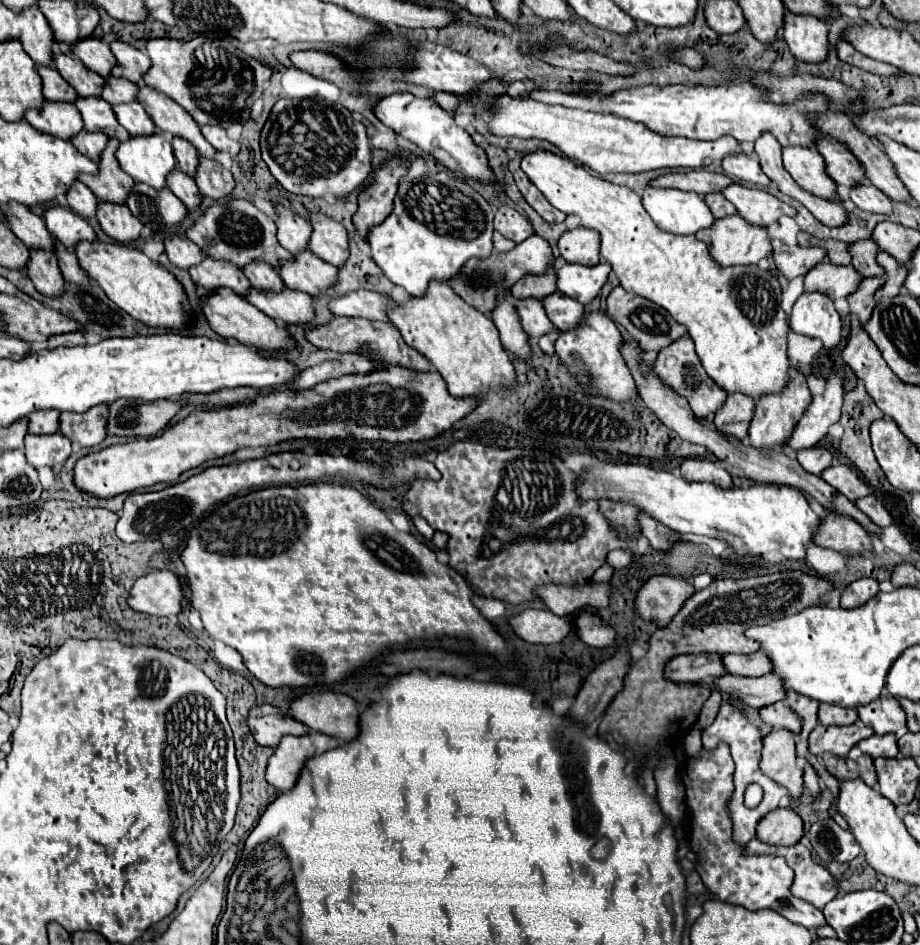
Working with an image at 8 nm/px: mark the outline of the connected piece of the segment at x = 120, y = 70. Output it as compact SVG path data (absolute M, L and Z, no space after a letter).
M114 41L110 49L116 57L116 65L112 67L110 73L114 77L126 77L132 83L142 81L142 73L146 73L146 69L150 67L150 59L146 57L146 53L132 45L118 43L118 41Z

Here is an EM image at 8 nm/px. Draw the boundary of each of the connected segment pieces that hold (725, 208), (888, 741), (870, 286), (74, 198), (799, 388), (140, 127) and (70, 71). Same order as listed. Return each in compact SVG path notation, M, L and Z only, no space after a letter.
M710 193L704 197L706 203L710 205L710 211L714 213L716 219L720 217L728 217L728 215L736 215L736 207L722 195L722 193Z
M886 733L886 735L872 735L864 741L858 743L858 749L866 755L872 755L874 759L876 757L896 757L898 751L896 751L896 737L892 733Z
M868 277L868 279L862 279L860 287L848 297L848 303L850 303L850 311L858 315L858 319L862 323L866 323L872 315L872 309L876 307L876 291L884 285L884 277Z
M74 181L74 185L70 185L70 189L66 191L66 201L68 201L70 209L82 217L94 217L94 213L96 213L98 199L80 181Z
M792 371L788 383L784 385L784 389L780 393L762 395L756 401L756 413L754 413L754 419L752 419L750 429L748 429L750 443L754 447L782 447L786 443L786 439L790 437L794 423L800 421L800 417L806 411L806 407L810 405L810 401L812 401L812 395L810 395L810 389L806 385L806 377L798 371Z
M128 103L128 105L114 105L112 107L118 123L128 129L130 135L146 135L154 133L156 125L150 121L148 113L140 103Z
M60 53L60 55L54 55L54 65L60 71L60 75L76 89L80 97L90 97L90 95L98 97L102 93L104 79L98 73L84 67L80 59L72 59Z

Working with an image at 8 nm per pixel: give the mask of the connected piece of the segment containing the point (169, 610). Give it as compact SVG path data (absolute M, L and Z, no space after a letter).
M150 571L140 577L128 595L128 605L134 611L168 617L182 611L182 585L172 571Z

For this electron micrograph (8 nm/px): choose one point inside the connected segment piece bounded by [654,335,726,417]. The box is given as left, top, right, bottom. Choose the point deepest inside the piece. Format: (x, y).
(678, 365)

